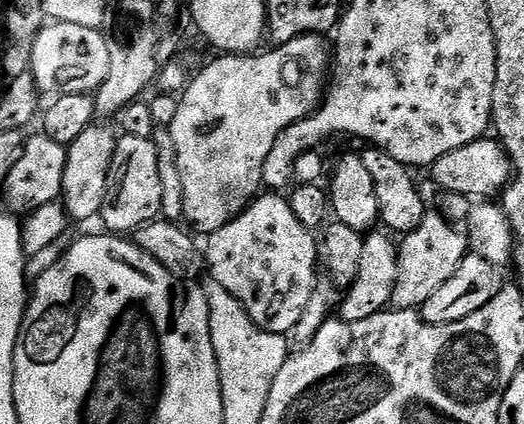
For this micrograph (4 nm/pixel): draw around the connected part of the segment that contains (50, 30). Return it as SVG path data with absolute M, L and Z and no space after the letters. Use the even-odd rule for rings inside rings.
M56 21L48 23L37 37L34 45L31 76L36 76L36 85L44 93L59 95L61 93L92 93L106 79L106 71L110 71L110 41L98 29L78 27L78 23Z

